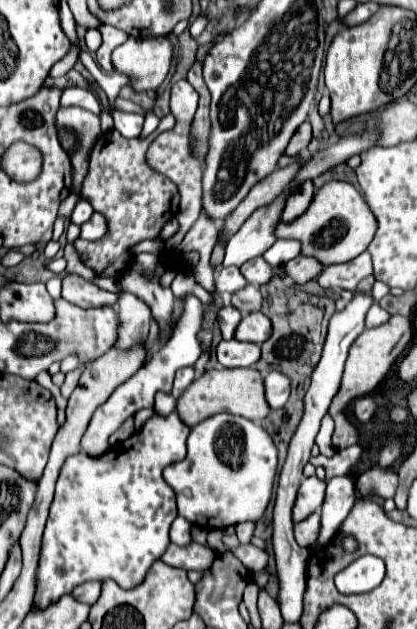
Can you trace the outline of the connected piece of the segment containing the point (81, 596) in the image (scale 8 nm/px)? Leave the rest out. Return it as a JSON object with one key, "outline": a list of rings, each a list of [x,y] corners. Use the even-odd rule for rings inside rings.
{"outline":[[[92,581],[90,583],[82,583],[80,587],[72,589],[72,597],[82,601],[82,603],[92,605],[100,597],[100,583],[92,583]]]}

